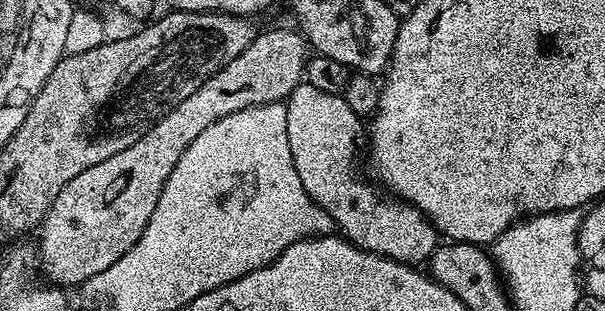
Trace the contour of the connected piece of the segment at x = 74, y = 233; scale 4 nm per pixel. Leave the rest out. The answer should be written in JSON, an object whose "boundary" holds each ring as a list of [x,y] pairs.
{"boundary":[[[275,27],[272,31],[261,32],[251,44],[248,42],[243,46],[241,53],[237,53],[233,61],[226,63],[192,95],[182,99],[176,107],[172,107],[166,115],[152,123],[140,139],[129,145],[129,149],[121,149],[121,153],[113,153],[113,157],[105,157],[105,161],[97,161],[97,165],[89,165],[85,173],[77,173],[77,177],[73,177],[73,181],[69,181],[69,185],[65,185],[61,193],[57,193],[38,232],[37,259],[41,267],[43,263],[44,273],[51,278],[48,280],[64,289],[75,289],[80,283],[89,281],[89,277],[105,273],[105,269],[116,263],[138,241],[141,233],[145,233],[145,225],[149,225],[149,217],[153,217],[153,209],[157,209],[157,197],[161,197],[165,181],[169,173],[173,173],[183,150],[209,125],[229,113],[256,107],[258,103],[283,103],[293,93],[293,89],[304,82],[303,66],[307,63],[307,55],[309,56],[308,44],[298,30]]]}

